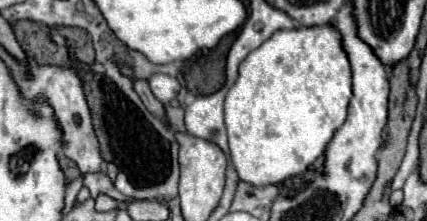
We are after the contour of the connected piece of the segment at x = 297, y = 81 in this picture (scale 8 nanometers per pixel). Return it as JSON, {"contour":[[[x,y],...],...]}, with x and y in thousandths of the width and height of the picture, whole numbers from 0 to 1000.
{"contour":[[[775,109],[649,136],[560,299],[560,353],[527,443],[527,570],[536,606],[536,688],[564,824],[597,851],[663,824],[710,787],[733,751],[780,624],[785,588],[813,534],[822,452],[822,299],[803,226],[803,181]]]}

